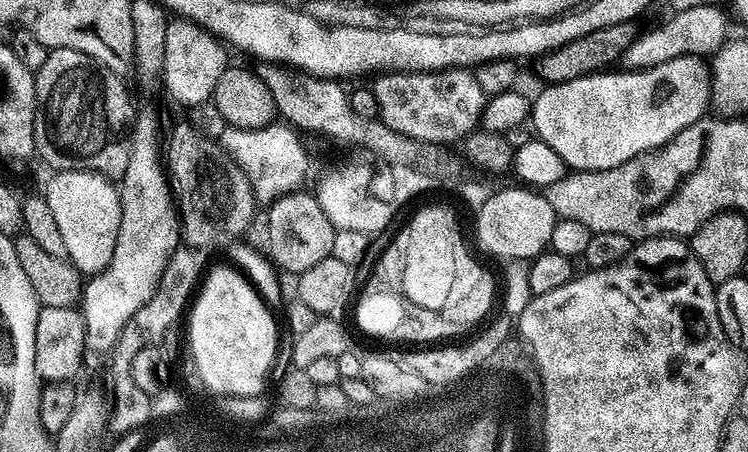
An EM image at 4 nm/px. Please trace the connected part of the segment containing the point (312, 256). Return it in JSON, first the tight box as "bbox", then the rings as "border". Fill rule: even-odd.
{"bbox":[267,190,337,274],"border":[[[297,190],[286,193],[271,204],[267,205],[268,212],[268,250],[272,264],[281,273],[292,272],[299,274],[310,270],[322,258],[333,255],[337,251],[336,227],[322,214],[322,206],[318,203],[311,191]]]}

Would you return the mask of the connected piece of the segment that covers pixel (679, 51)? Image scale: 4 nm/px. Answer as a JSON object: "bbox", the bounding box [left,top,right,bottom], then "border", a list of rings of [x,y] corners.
{"bbox":[622,2,730,70],"border":[[[716,2],[708,6],[694,6],[691,10],[672,12],[669,20],[664,21],[658,28],[646,33],[643,31],[637,35],[634,42],[630,42],[630,46],[624,51],[622,57],[623,67],[635,70],[658,66],[662,62],[670,62],[674,58],[683,56],[711,57],[719,52],[729,39],[728,20],[730,21],[730,16],[725,9],[724,12]]]}

